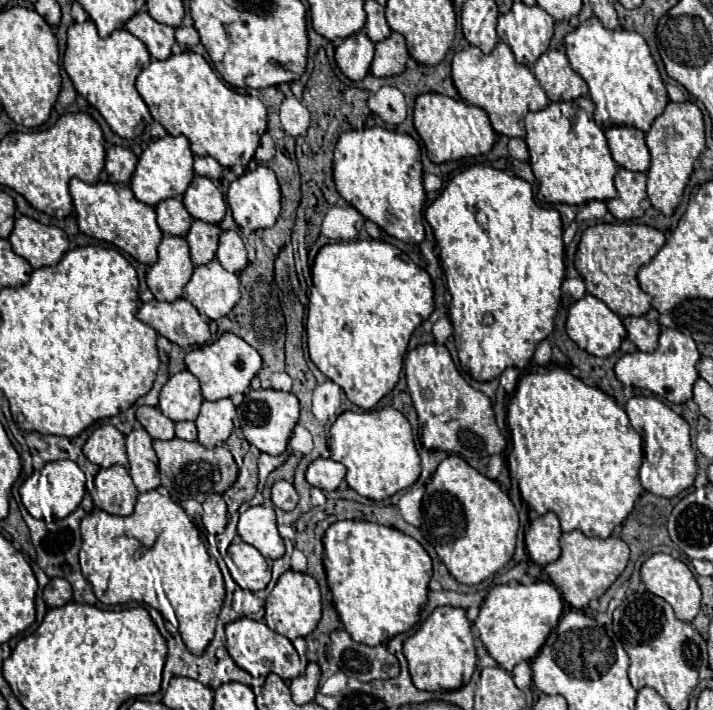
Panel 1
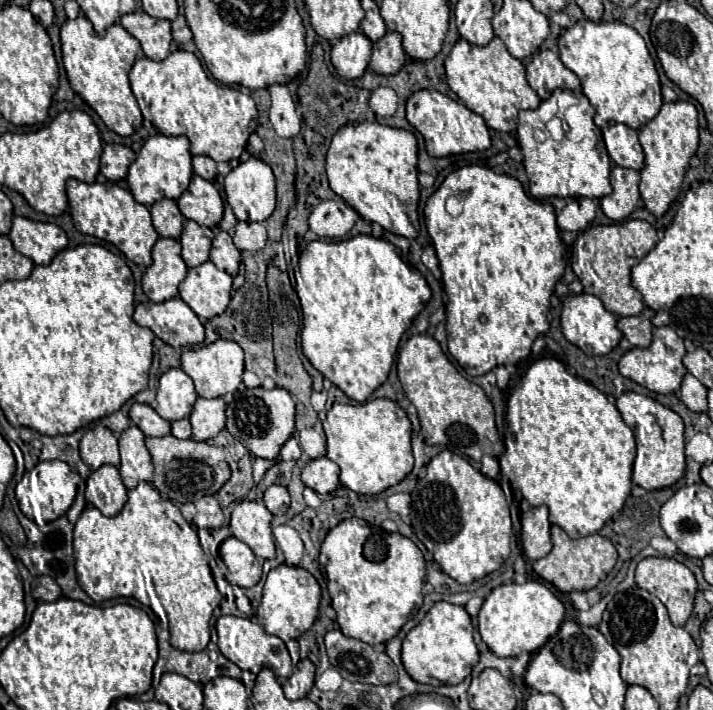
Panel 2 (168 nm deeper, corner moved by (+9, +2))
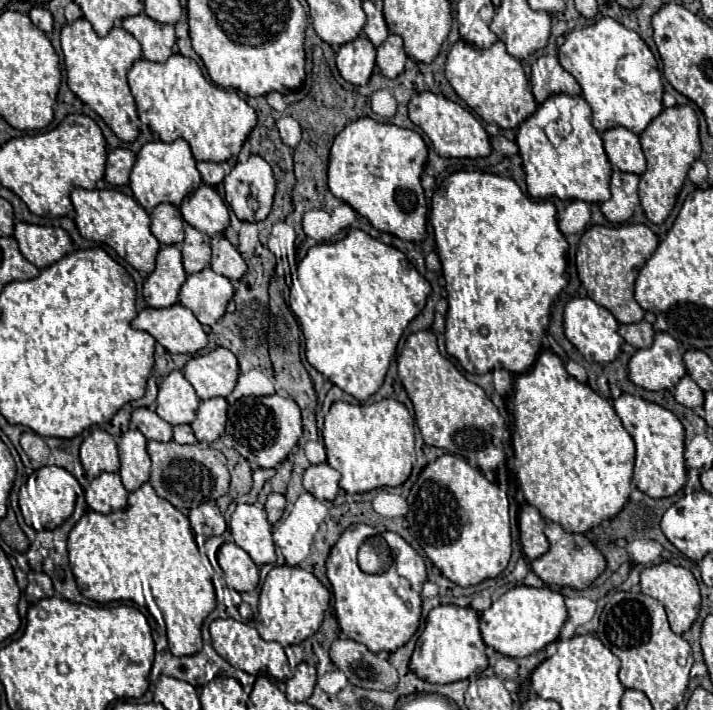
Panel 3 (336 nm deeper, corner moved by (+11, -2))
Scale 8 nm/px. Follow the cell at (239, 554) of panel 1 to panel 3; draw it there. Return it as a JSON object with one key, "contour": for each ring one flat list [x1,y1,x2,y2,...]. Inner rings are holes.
{"contour":[[227,542,217,552,225,584,237,592,251,592,259,584,257,564,237,544],[221,554,221,556,219,556]]}

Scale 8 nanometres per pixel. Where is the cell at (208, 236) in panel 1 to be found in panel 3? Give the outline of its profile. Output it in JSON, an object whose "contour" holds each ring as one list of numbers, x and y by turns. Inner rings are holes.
{"contour":[[185,224,185,240,179,248,183,252,183,266,185,266,187,274,197,274,209,266,211,240,207,234]]}

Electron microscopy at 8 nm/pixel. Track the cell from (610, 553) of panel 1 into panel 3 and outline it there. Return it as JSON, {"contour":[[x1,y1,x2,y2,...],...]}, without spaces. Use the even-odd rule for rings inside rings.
{"contour":[[549,522,545,526,545,536,549,540,549,552,531,562,533,572,545,584,549,584,549,586,571,586,571,588,583,590,583,588,591,586,591,582,605,570,603,554,599,552,599,548,595,548,591,544,591,540,587,536,583,536,583,534,567,534,555,522]]}

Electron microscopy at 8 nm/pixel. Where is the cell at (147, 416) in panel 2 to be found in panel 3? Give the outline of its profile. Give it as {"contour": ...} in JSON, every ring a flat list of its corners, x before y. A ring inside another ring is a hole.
{"contour":[[137,408,131,414,131,426,143,432,147,440,157,442,169,442,173,438,173,426,167,424,163,418,157,416,157,412,149,408]]}

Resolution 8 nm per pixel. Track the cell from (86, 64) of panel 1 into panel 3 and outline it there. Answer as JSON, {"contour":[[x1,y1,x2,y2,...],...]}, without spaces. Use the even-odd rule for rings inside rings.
{"contour":[[85,18,65,24,61,30,61,48,67,70,67,84,123,142,133,142,139,134,139,116,127,84,127,72,141,58,141,44,123,28,113,28,105,38,97,36]]}

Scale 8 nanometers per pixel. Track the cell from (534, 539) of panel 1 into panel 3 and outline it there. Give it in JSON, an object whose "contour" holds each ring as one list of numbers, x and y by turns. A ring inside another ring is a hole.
{"contour":[[525,504,519,514,519,530,521,530,521,546,523,546,523,552,529,560,539,558,549,548,543,528,545,528,545,520,539,514,539,510]]}

